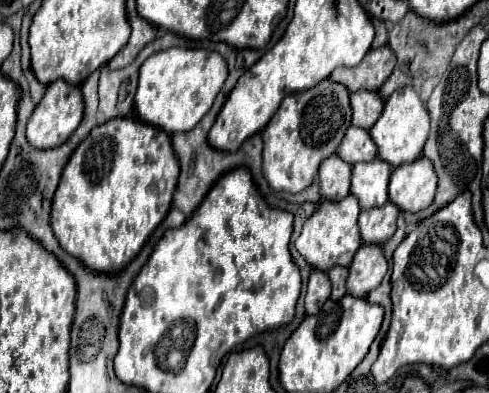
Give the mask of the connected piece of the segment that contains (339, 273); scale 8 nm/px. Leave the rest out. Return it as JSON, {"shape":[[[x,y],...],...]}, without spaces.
{"shape":[[[334,267],[328,271],[328,277],[332,281],[332,301],[340,301],[340,297],[346,295],[346,279],[348,279],[348,267]]]}

